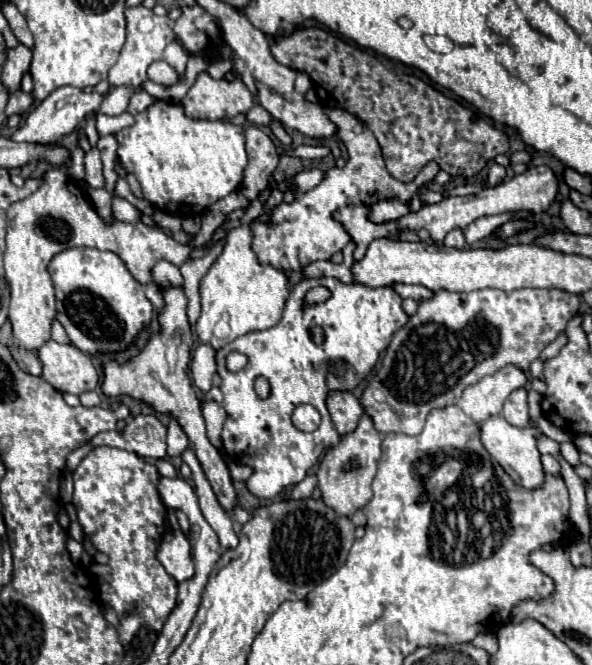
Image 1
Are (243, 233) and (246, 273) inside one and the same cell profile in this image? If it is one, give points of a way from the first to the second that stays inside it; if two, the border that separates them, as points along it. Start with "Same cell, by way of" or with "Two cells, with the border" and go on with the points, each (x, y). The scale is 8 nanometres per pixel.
Same cell, by way of (243, 253)

